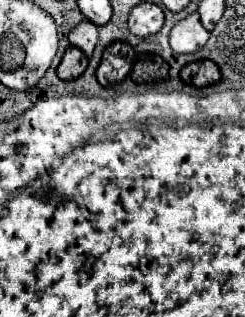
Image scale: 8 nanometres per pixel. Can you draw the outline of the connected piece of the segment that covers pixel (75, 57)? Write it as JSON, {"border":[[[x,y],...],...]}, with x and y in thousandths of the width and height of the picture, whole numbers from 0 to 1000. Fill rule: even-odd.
{"border":[[[282,145],[233,215],[233,240],[249,252],[314,252],[339,233],[339,221],[355,221],[355,183],[322,151]]]}

